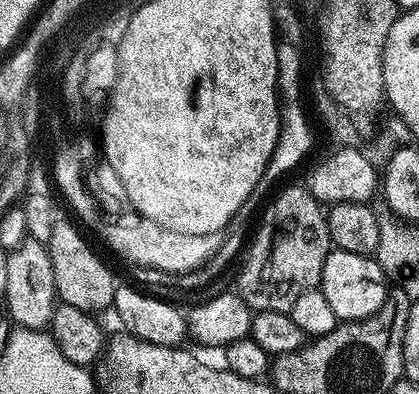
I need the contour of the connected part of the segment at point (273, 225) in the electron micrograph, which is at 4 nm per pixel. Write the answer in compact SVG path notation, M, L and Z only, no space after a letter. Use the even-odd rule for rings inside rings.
M300 184L286 187L265 210L263 207L259 222L254 237L247 243L244 267L236 278L235 289L254 312L269 310L287 314L298 296L320 285L326 256L334 249L328 231L328 216L307 185Z

